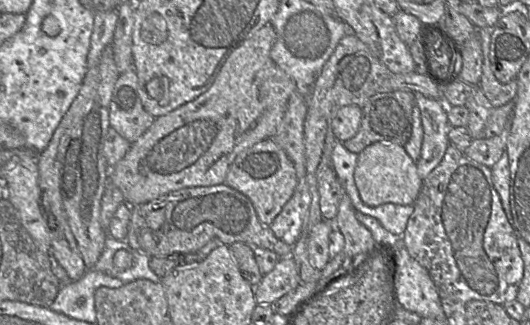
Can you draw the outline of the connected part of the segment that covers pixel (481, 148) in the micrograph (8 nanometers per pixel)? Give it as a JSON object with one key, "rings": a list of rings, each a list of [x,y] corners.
{"rings":[[[512,117],[507,121],[503,131],[493,138],[473,139],[465,155],[473,161],[491,168],[499,161],[506,150],[511,132]]]}

